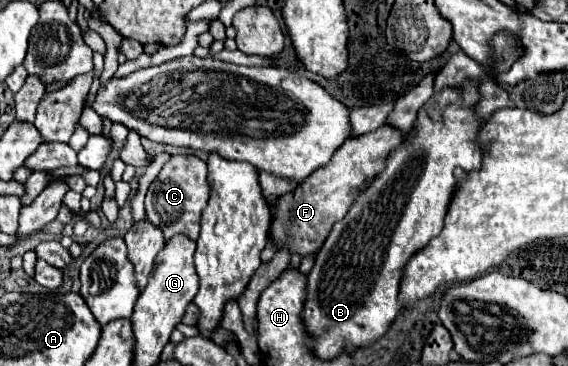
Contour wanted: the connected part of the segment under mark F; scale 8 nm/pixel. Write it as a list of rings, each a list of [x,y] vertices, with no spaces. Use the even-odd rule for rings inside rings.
[[[383,125],[359,137],[349,137],[339,151],[331,157],[327,167],[311,173],[293,193],[277,197],[277,209],[273,211],[271,233],[277,247],[287,245],[293,253],[315,253],[325,241],[331,227],[347,215],[355,199],[373,183],[373,179],[385,169],[387,157],[403,143],[403,131],[395,125]]]

